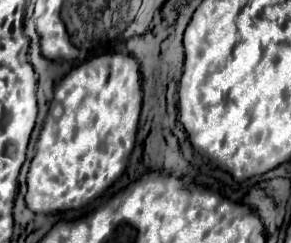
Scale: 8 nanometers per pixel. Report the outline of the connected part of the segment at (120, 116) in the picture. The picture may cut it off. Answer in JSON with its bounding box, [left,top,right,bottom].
[27,53,141,215]

